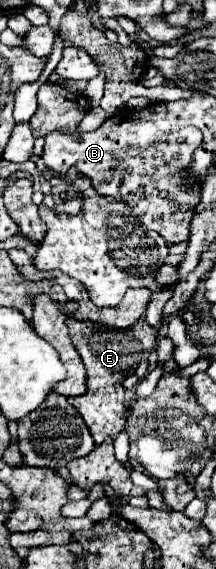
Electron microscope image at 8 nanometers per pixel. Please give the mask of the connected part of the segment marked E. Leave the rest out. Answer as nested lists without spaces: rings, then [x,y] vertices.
[[[68,318],[68,330],[72,344],[76,346],[78,354],[82,356],[82,362],[88,370],[88,392],[84,396],[72,396],[68,402],[80,412],[80,416],[86,420],[90,434],[96,444],[102,444],[108,436],[116,438],[126,424],[126,404],[124,404],[124,388],[122,380],[136,372],[142,358],[150,358],[156,346],[158,332],[144,322],[138,322],[138,326],[132,326],[130,330],[108,330],[102,326],[96,326],[86,320]]]

